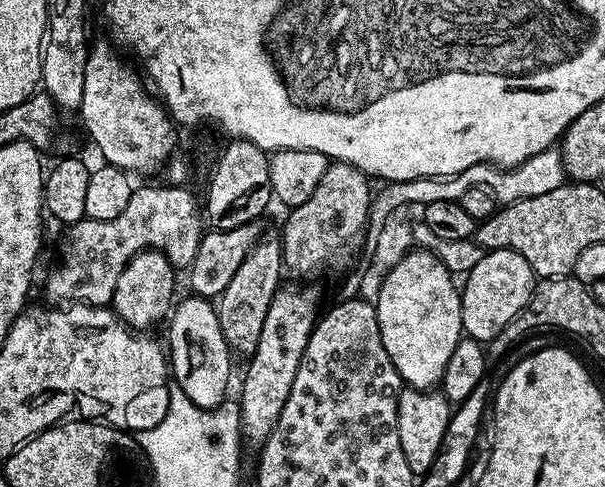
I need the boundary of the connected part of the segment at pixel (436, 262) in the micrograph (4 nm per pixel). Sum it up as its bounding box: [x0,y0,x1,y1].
[373,248,463,390]

